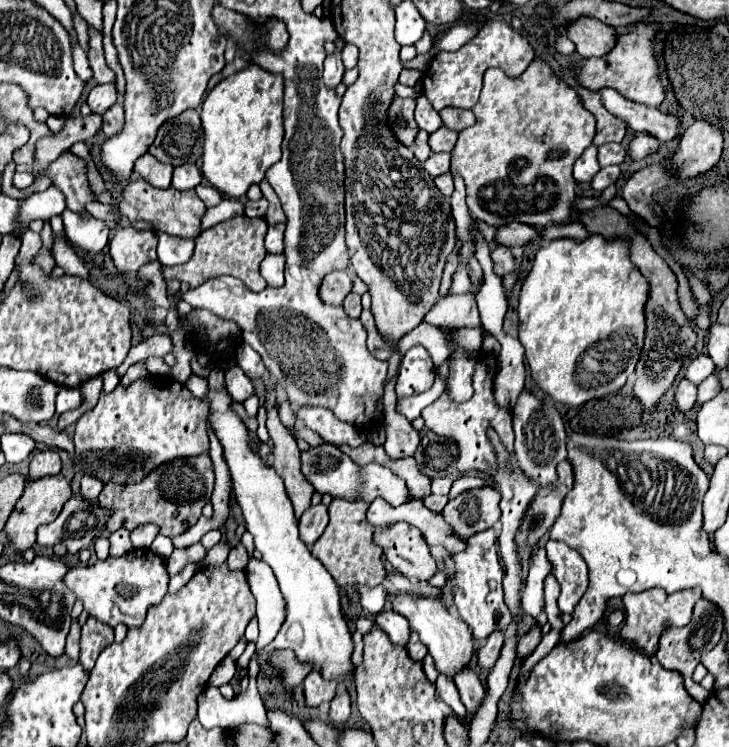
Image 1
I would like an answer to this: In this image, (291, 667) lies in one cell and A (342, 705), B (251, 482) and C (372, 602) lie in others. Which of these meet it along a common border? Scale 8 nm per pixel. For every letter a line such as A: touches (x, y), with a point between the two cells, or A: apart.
A: apart
B: touches (294, 655)
C: apart

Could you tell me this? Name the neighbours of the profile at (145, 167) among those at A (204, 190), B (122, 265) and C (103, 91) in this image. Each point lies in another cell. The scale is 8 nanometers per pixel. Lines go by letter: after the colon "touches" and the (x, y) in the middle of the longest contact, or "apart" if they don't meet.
A: apart
B: apart
C: apart

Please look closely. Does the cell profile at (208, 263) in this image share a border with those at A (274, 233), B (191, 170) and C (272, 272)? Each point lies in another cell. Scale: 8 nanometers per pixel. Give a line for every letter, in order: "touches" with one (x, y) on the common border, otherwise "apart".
A: touches (264, 238)
B: apart
C: touches (260, 272)

